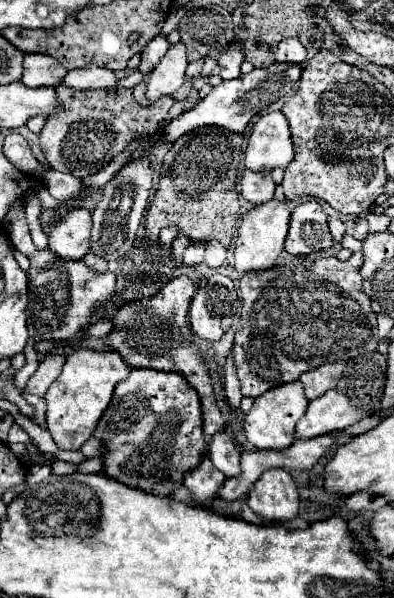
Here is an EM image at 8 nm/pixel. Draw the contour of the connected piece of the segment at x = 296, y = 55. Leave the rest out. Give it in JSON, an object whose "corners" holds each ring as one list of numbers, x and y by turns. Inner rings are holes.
{"corners":[[286,38,276,48,276,62,292,62,302,64,306,60,306,48,298,38]]}

